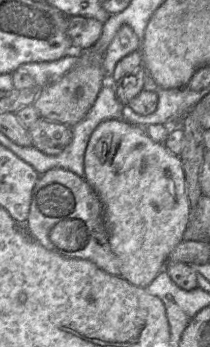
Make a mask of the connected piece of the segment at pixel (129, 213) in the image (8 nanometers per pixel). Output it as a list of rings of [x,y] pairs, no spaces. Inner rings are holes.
[[[123,119],[103,121],[92,133],[84,158],[84,179],[103,205],[109,244],[120,261],[120,275],[138,287],[147,287],[165,268],[170,253],[183,240],[191,219],[186,178],[179,156],[153,141],[142,126]]]

